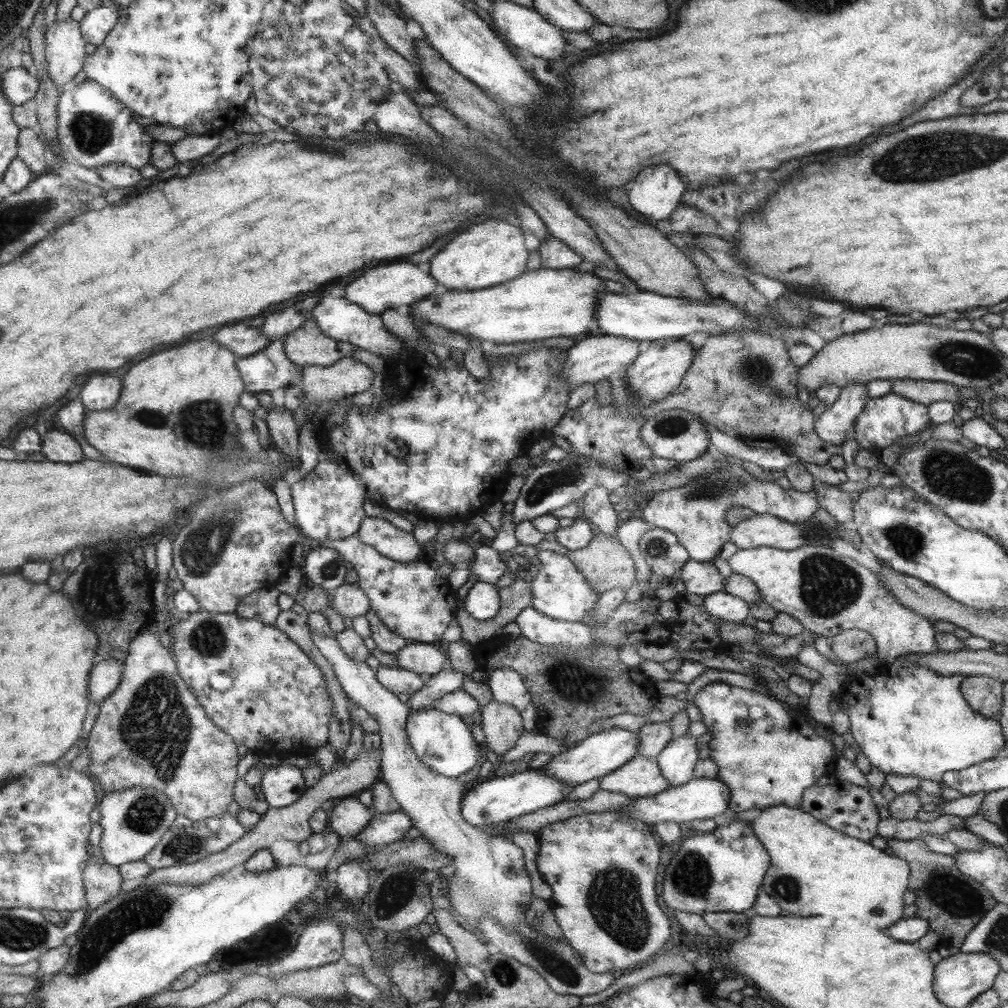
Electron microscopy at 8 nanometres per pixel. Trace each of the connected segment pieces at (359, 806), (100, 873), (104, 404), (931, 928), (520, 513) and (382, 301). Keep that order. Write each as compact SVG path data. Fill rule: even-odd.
M347 797L335 801L326 828L341 838L353 837L367 826L373 815L373 811L363 805L357 797Z
M107 862L91 863L84 875L86 898L90 910L95 910L106 904L111 898L118 896L123 884L123 876L119 867Z
M93 376L91 382L83 388L83 402L88 410L109 410L115 407L122 398L123 378L113 376Z
M886 837L883 839L886 846L891 848L892 854L906 860L910 868L908 890L915 895L914 904L917 907L917 914L913 916L927 920L928 932L937 932L932 935L939 936L938 947L960 948L975 924L982 919L983 914L996 906L997 902L991 897L990 892L987 892L977 881L959 873L954 857L929 850L920 838L906 841Z
M574 453L568 454L566 458L563 458L563 461L543 462L540 466L532 467L524 474L523 485L511 510L514 527L519 525L520 522L531 520L539 515L547 515L551 510L563 508L566 504L583 498L587 491L597 487L597 485L611 492L619 486L627 485L628 478L629 476L623 472L605 469L585 459L584 456L579 457Z
M403 260L403 262L397 261L393 264L373 267L357 274L354 281L344 286L343 297L358 304L359 307L363 307L368 313L380 315L387 308L403 310L409 305L425 299L427 295L432 294L435 285L435 279L429 275L429 272L423 272L417 265Z

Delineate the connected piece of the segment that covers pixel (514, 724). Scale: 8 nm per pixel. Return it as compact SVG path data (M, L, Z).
M493 698L480 708L479 720L486 747L498 757L513 748L524 730L519 711Z

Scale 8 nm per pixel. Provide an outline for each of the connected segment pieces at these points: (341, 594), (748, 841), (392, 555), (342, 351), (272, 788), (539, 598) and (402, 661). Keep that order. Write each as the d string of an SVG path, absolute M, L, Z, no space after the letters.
M343 582L333 591L335 594L331 596L331 604L341 618L360 617L370 609L365 593L357 586L356 582L353 584Z
M733 819L725 825L716 825L711 832L688 834L682 841L663 874L661 900L668 909L701 916L703 912L743 913L754 907L765 872L770 868L770 856L762 841L751 831L748 820Z
M363 516L355 536L360 542L373 547L381 556L401 564L413 562L419 552L420 545L410 530L400 530L383 517Z
M306 319L301 326L283 337L283 352L287 359L299 366L331 366L337 360L352 356L353 344L333 340L317 328L314 319Z
M288 763L264 769L258 786L265 802L273 808L289 807L306 791L302 771Z
M538 550L534 556L540 568L531 577L531 607L537 612L555 620L581 621L585 611L591 609L598 598L597 593L591 589L583 574L575 567L567 555L555 553L551 550Z
M413 642L403 646L392 655L395 657L392 666L408 670L422 677L438 674L445 662L443 651L433 644Z

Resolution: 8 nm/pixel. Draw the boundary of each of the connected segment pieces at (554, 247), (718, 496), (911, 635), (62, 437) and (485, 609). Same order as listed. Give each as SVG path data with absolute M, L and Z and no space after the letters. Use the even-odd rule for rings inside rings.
M548 236L545 242L539 242L535 250L539 253L540 267L543 268L572 268L583 260L583 257L571 250L567 243L551 236Z
M727 460L728 464L722 464L722 468L693 478L686 485L654 492L645 507L637 511L637 515L650 526L673 533L678 538L678 544L687 549L691 560L712 561L717 558L723 544L731 540L731 526L723 515L729 506L750 508L757 515L776 516L790 524L802 524L818 510L817 495L813 490L797 492L779 488L775 482L761 482L747 474L741 462Z
M831 547L739 549L727 562L731 572L753 582L765 604L777 613L793 617L806 632L828 638L850 629L868 632L875 641L880 666L892 663L901 654L938 651L932 621L903 607L895 595L883 587L877 573L839 555Z
M56 429L42 431L43 451L42 455L51 462L73 464L83 462L85 454L81 444L73 438L71 433L60 432Z
M485 580L475 581L467 590L464 610L475 620L491 620L499 610L498 587Z

